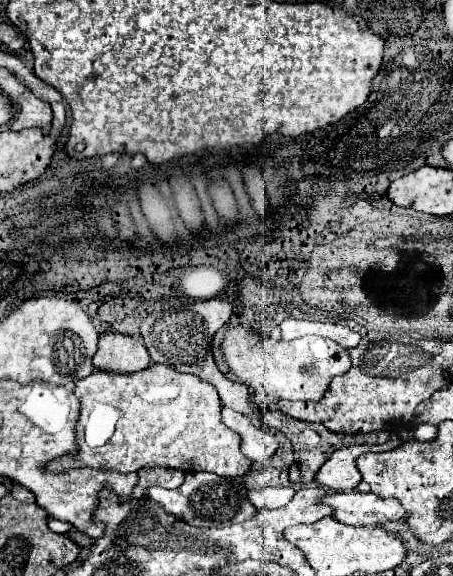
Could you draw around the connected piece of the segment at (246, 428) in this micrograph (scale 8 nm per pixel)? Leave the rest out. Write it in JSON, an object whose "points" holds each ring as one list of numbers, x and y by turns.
{"points":[[223,407,221,415,223,415,223,423,241,435,241,453,245,457,249,457,253,463,261,463,273,457,277,449,277,441,269,433,265,433,261,427,253,425,251,419,229,407]]}

